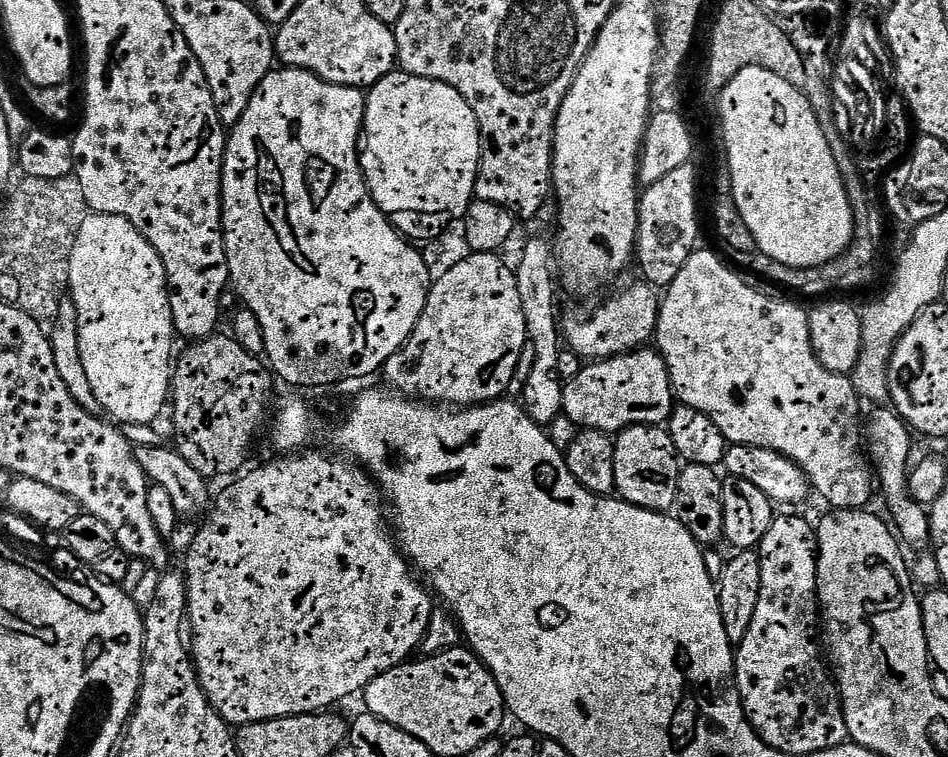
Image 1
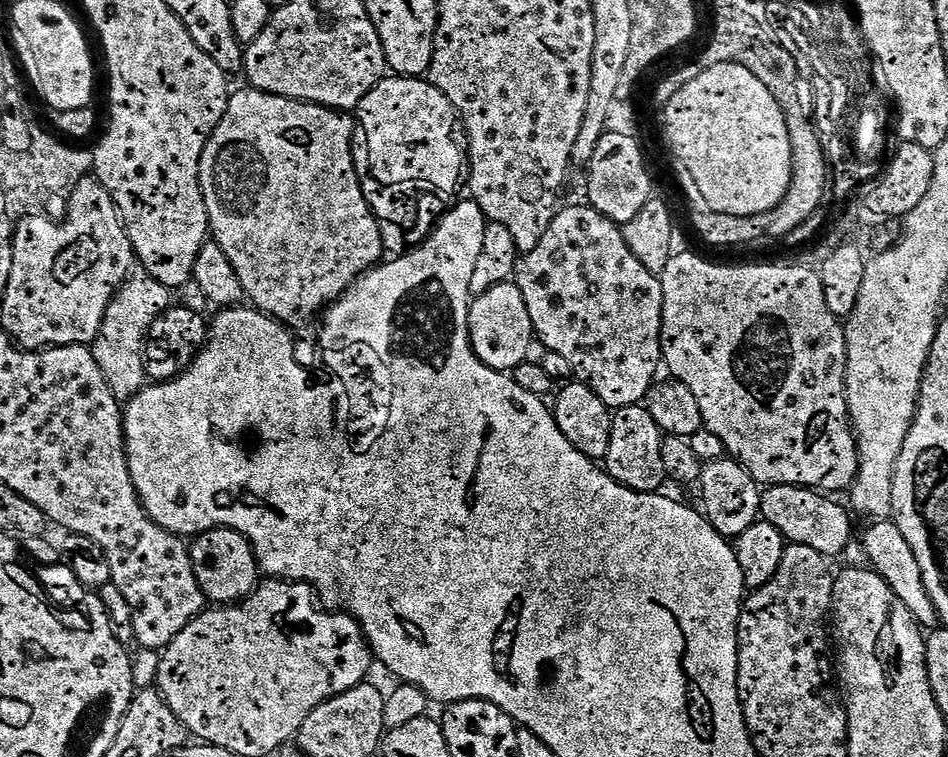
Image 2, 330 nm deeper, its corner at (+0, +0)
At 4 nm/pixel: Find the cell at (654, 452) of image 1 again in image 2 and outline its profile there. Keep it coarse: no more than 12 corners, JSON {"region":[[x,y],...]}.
{"region":[[644,406],[612,412],[602,461],[635,492],[666,484],[662,433]]}

